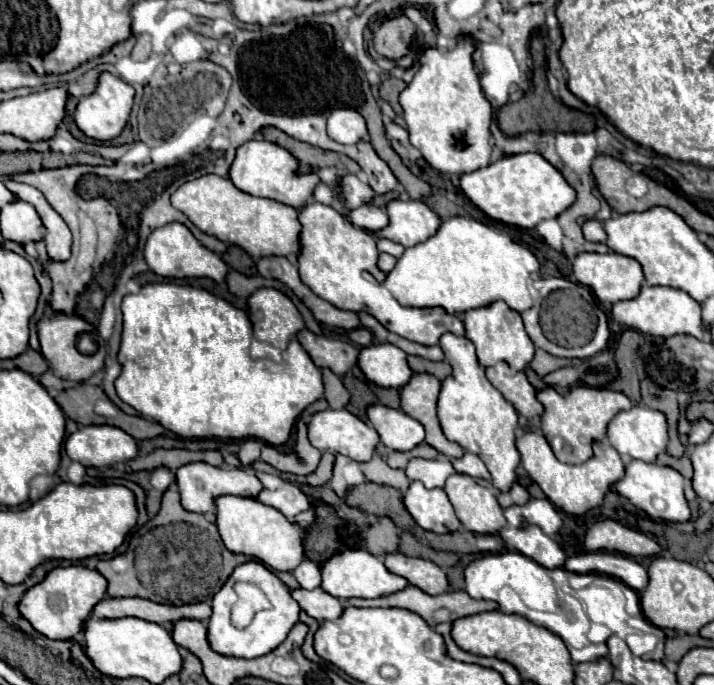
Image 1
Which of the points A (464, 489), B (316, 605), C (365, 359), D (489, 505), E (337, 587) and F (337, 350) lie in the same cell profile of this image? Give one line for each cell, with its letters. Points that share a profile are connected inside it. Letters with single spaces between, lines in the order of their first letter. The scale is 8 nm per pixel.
A D
B
C
E
F

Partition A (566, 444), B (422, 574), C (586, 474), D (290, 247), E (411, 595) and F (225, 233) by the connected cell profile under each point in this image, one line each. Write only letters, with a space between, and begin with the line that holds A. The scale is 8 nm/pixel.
A
B
C
D F
E

